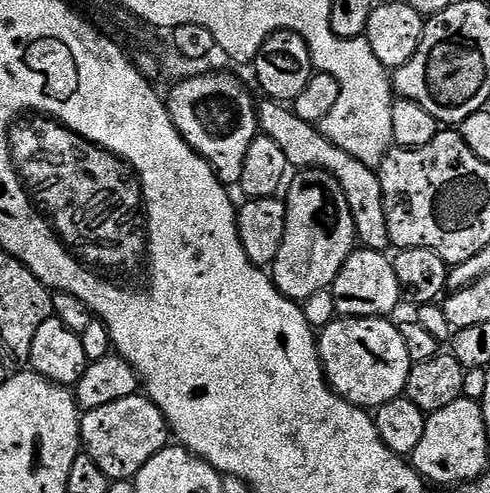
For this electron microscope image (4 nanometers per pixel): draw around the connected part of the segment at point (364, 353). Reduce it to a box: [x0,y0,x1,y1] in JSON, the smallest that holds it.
[318,316,412,410]

